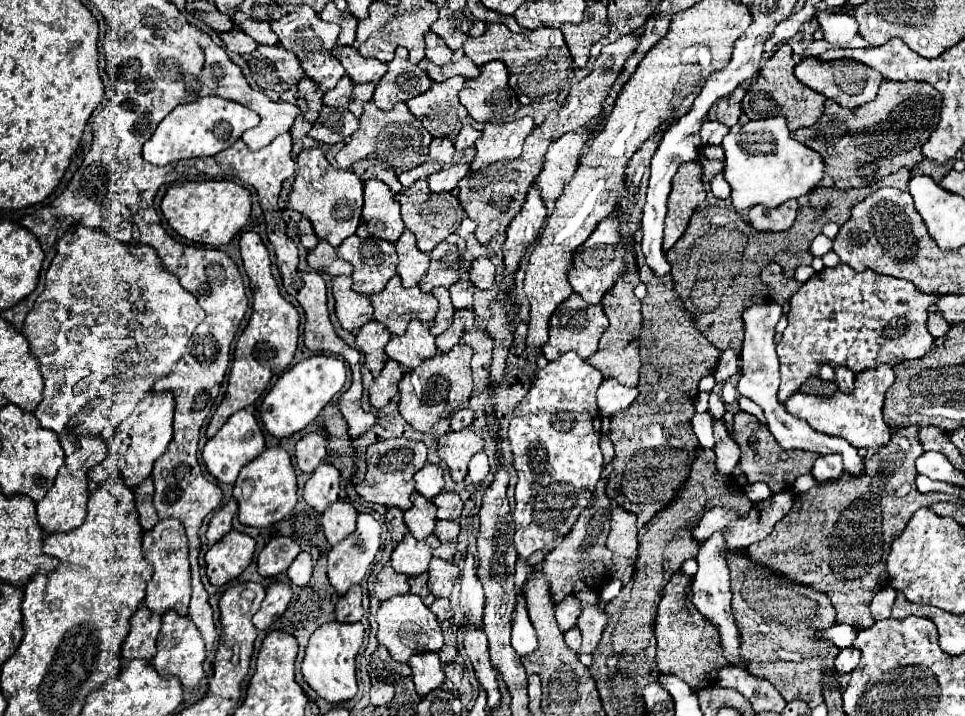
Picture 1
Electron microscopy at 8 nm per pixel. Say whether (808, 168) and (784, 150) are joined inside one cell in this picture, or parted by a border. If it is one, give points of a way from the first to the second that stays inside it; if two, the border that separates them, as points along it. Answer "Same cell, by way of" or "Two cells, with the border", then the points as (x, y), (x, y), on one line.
Same cell, by way of (806, 168)

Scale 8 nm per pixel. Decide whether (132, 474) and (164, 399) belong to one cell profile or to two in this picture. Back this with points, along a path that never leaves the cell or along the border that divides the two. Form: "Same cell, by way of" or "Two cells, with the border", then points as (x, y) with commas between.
Same cell, by way of (137, 473), (155, 446)

